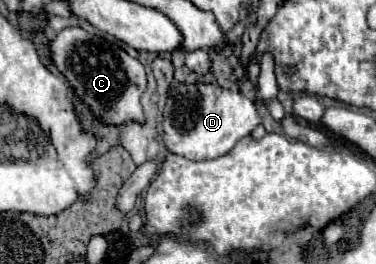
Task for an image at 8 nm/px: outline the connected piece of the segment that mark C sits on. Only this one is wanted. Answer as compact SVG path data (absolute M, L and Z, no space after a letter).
M68 27L56 35L50 43L50 51L60 73L70 81L76 95L90 105L102 123L122 125L128 121L144 121L140 95L146 89L146 71L144 65L130 57L122 47L112 45L82 27Z

